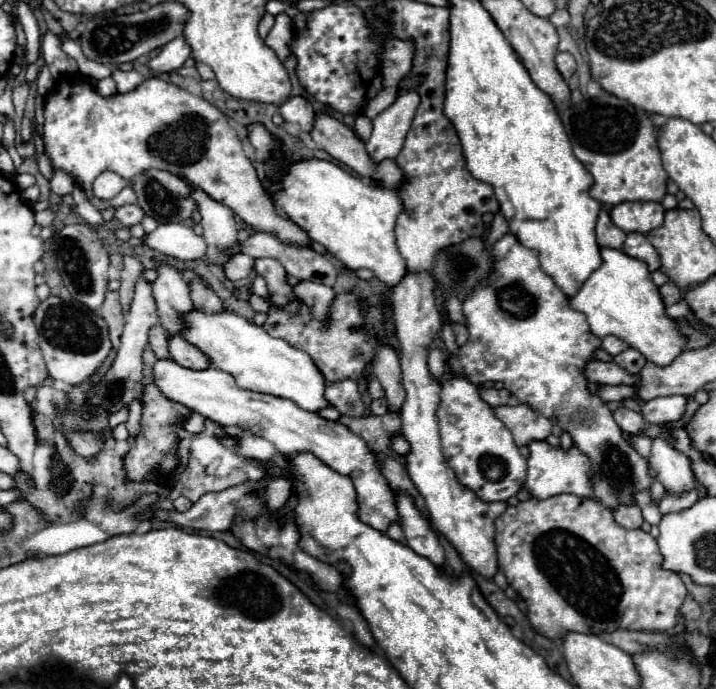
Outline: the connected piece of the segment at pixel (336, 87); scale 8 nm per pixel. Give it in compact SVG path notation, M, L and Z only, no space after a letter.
M331 3L309 15L303 31L295 31L291 51L297 57L301 85L321 103L341 113L363 113L367 101L381 89L379 45L371 41L371 29L363 13L349 3Z

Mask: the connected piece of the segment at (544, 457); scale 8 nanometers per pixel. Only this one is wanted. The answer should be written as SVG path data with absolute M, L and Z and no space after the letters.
M531 441L529 443L529 459L527 459L527 479L525 489L537 497L547 499L559 493L571 493L577 497L595 497L593 491L593 465L591 459L579 451L577 445L571 445L567 451L563 447L553 447L547 441Z

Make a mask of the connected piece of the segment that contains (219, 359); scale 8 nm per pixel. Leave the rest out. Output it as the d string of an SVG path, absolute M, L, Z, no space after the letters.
M191 309L183 313L181 325L181 337L203 351L209 357L213 369L231 373L241 389L289 399L305 411L319 411L329 405L323 397L323 375L319 373L319 369L315 369L311 357L291 347L287 341L271 337L263 327L253 325L245 317L229 309L221 309L215 313Z

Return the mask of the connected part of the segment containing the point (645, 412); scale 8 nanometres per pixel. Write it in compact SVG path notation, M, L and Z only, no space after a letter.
M671 395L671 397L657 397L647 401L641 407L641 415L649 425L663 425L667 421L679 421L685 413L685 397Z

